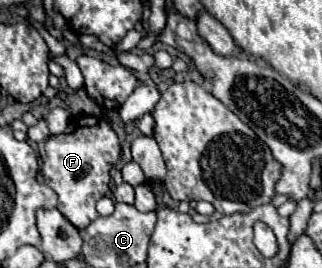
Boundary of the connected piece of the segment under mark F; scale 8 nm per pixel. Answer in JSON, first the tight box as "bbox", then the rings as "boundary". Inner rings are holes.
{"bbox":[40,116,122,232],"boundary":[[[80,116],[74,120],[74,124],[68,126],[66,132],[48,138],[46,158],[40,168],[42,178],[58,194],[56,208],[80,232],[84,232],[88,224],[98,218],[96,202],[108,194],[110,170],[120,162],[120,158],[122,142],[106,118]]]}

